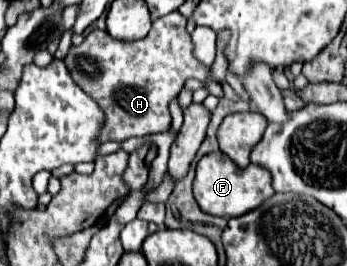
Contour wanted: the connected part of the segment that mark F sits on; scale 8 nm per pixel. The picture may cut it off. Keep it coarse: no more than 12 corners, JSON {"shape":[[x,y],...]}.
{"shape":[[222,152],[196,166],[194,198],[234,218],[274,196],[266,168]]}

